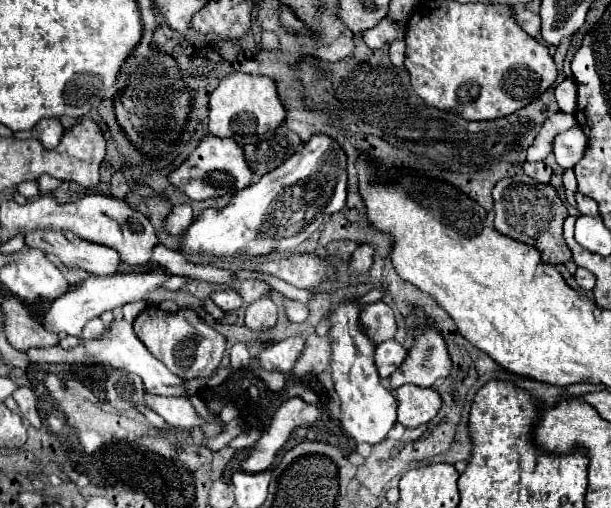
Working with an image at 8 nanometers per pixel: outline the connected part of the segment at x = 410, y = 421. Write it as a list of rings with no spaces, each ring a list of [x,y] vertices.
[[[401,386],[397,392],[397,422],[405,428],[417,428],[429,422],[437,410],[441,408],[441,398],[433,388],[419,388],[419,386]]]

